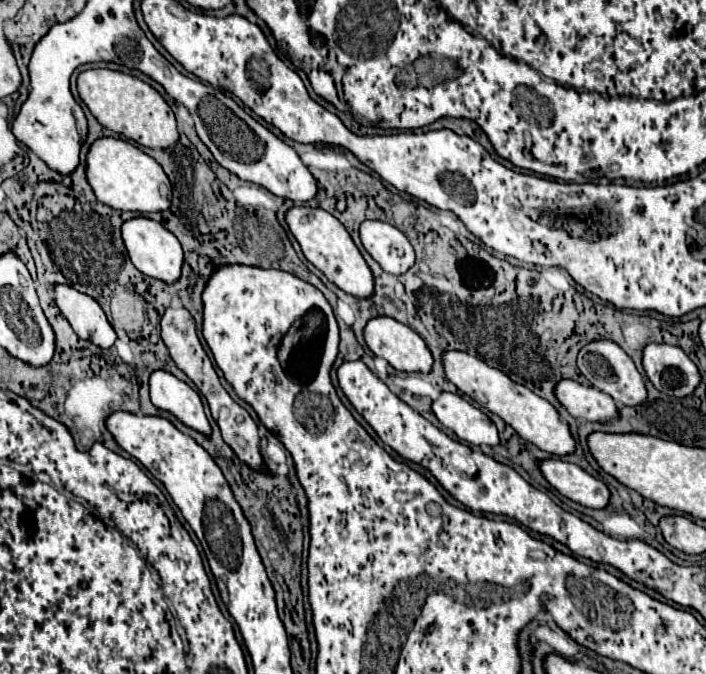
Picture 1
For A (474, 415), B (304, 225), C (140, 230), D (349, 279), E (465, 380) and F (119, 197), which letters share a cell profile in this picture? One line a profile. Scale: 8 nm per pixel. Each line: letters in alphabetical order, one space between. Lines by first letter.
A
B D
C
E
F

